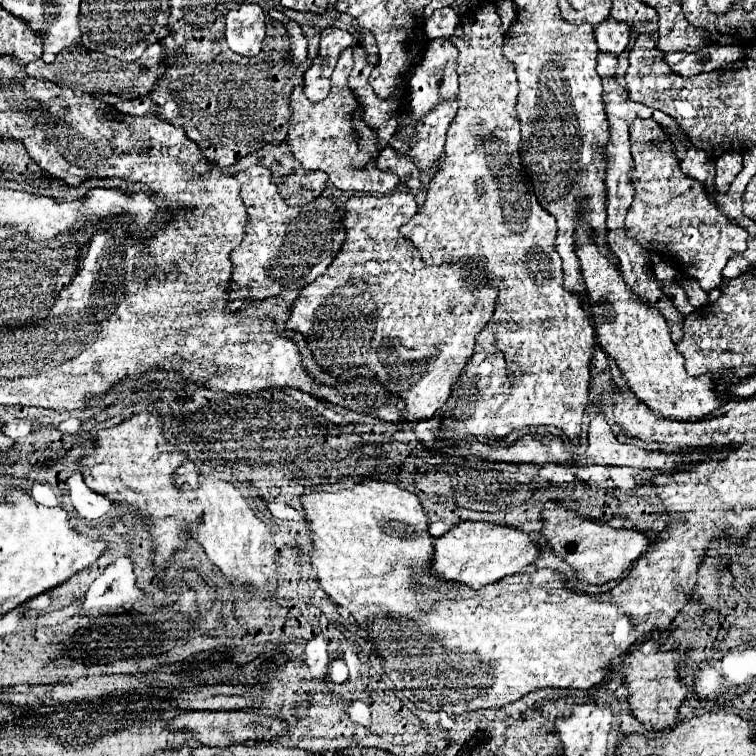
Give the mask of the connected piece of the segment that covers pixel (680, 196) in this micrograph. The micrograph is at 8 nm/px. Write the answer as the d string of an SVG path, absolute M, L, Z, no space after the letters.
M634 119L630 127L630 143L636 199L626 215L628 235L640 239L650 253L684 269L684 275L698 281L704 291L720 287L722 269L732 255L744 251L748 231L732 223L718 209L700 181L682 173L676 161L674 141L654 119Z

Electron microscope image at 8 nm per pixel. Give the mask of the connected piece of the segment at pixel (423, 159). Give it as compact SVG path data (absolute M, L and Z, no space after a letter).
M456 99L442 103L440 109L432 111L424 121L418 123L418 141L412 145L406 145L402 141L392 139L392 147L396 147L400 153L412 155L412 159L418 163L418 167L424 171L432 167L432 163L442 155L444 141L446 141L446 129L450 121L456 115Z

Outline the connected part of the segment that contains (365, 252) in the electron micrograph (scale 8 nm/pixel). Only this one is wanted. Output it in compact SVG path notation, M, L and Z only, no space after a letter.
M394 191L382 197L352 195L344 209L348 239L340 249L340 255L328 265L328 271L308 287L300 289L300 297L290 311L286 329L310 337L308 345L320 349L304 355L304 365L316 379L320 379L320 383L344 383L358 375L374 375L388 387L388 391L406 401L404 419L430 419L448 401L452 385L474 355L476 335L490 321L496 307L496 285L482 277L484 269L480 265L460 265L458 261L442 265L424 263L420 251L398 233L400 225L410 221L418 211L410 193Z

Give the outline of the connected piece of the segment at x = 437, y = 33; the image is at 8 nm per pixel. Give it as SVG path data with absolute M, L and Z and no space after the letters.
M446 7L440 11L434 11L432 17L426 19L424 23L424 33L428 39L438 39L438 37L450 37L452 31L458 25L458 15L454 9Z

